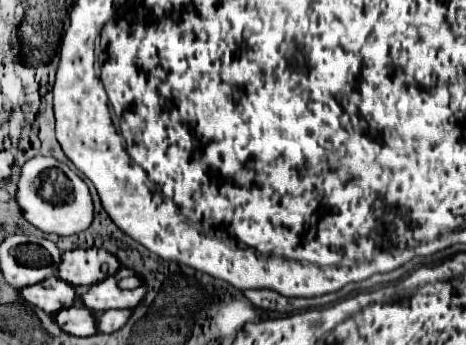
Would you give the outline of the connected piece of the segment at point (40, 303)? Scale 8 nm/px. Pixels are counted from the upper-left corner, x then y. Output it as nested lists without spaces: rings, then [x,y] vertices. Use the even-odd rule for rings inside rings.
[[[47,278],[47,280],[41,280],[39,284],[19,288],[17,296],[23,298],[25,302],[33,304],[35,308],[41,308],[47,314],[55,314],[61,308],[77,304],[75,288],[57,278]]]

